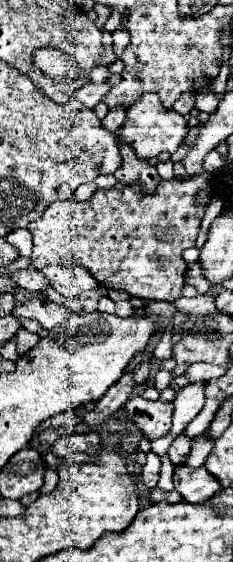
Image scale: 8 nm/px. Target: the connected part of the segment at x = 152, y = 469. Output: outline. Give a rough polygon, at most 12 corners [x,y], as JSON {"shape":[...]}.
{"shape":[[147,455],[141,477],[147,489],[157,487],[161,459]]}

